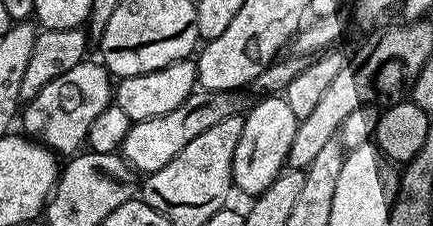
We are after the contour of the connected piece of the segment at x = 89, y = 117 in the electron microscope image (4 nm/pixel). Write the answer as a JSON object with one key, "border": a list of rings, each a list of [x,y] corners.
{"border":[[[81,61],[71,67],[71,71],[59,75],[59,79],[51,79],[51,83],[47,83],[39,95],[24,102],[19,117],[20,124],[25,124],[24,132],[46,149],[53,150],[54,154],[76,154],[86,144],[91,123],[95,123],[95,118],[114,100],[115,85],[109,70],[104,64],[94,61]]]}

